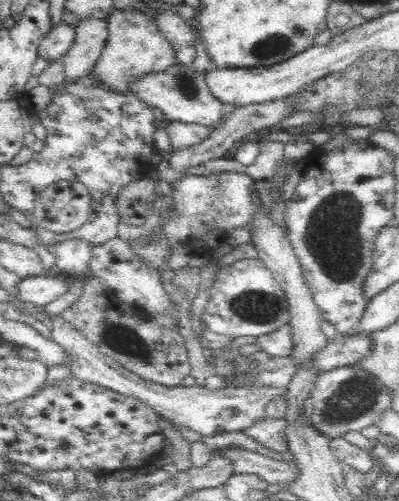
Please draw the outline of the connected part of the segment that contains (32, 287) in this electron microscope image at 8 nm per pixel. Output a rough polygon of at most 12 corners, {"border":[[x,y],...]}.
{"border":[[29,276],[16,283],[21,301],[45,306],[70,286],[66,276]]}

